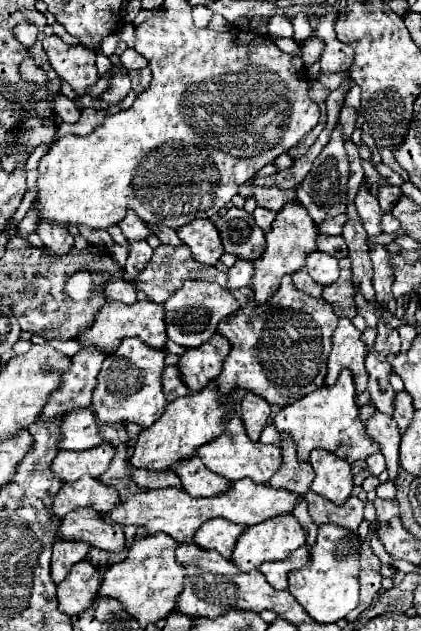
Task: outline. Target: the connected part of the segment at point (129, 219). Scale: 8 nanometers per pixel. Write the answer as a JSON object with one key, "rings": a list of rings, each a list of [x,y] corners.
{"rings":[[[127,212],[127,216],[119,222],[119,228],[129,240],[145,240],[151,234],[151,228],[143,220],[139,220],[133,212]]]}

